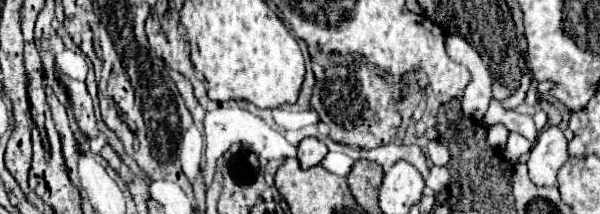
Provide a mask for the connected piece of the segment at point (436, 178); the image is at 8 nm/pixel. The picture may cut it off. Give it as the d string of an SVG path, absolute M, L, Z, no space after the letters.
M431 167L431 173L429 173L429 177L427 177L425 183L435 193L439 193L439 191L445 191L447 189L449 179L451 179L451 175L449 175L449 169L447 167Z

